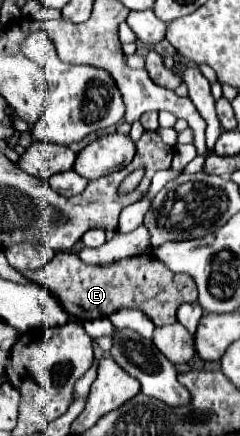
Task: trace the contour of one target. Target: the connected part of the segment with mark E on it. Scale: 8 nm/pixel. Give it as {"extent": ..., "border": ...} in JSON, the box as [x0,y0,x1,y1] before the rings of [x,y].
{"extent":[22,251,198,327],"border":[[[56,251],[54,257],[40,269],[22,271],[22,275],[42,285],[58,299],[58,303],[70,317],[82,321],[108,317],[120,309],[138,309],[146,317],[150,317],[156,327],[162,327],[176,323],[176,309],[182,303],[194,303],[198,299],[196,283],[188,275],[172,273],[154,255],[126,257],[112,265],[92,267],[82,263],[82,259],[78,259],[78,253],[74,251]]]}

